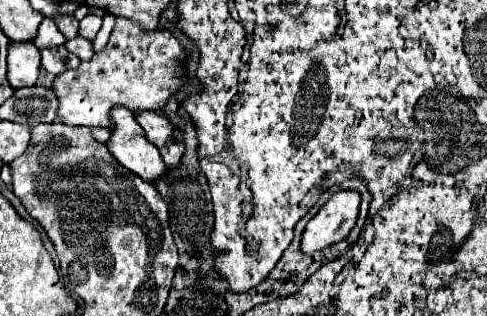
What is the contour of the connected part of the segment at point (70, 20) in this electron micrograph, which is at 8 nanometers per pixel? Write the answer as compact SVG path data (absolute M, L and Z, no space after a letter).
M61 16L61 24L57 24L57 28L65 34L65 38L77 38L79 32L77 32L77 20L73 16Z

